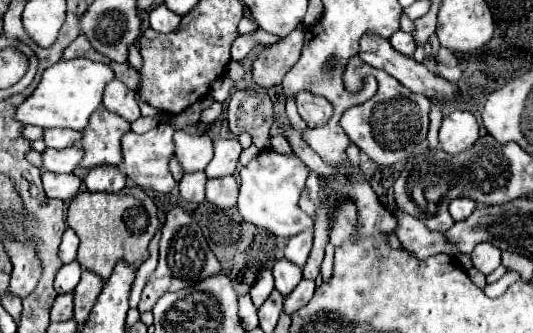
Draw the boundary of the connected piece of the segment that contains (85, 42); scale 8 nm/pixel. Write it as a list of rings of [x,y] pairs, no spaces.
[[[85,35],[77,37],[65,51],[63,51],[63,59],[75,59],[75,57],[89,57],[91,61],[103,61],[103,63],[109,63],[109,57],[97,53],[91,45],[89,45],[89,39]]]

